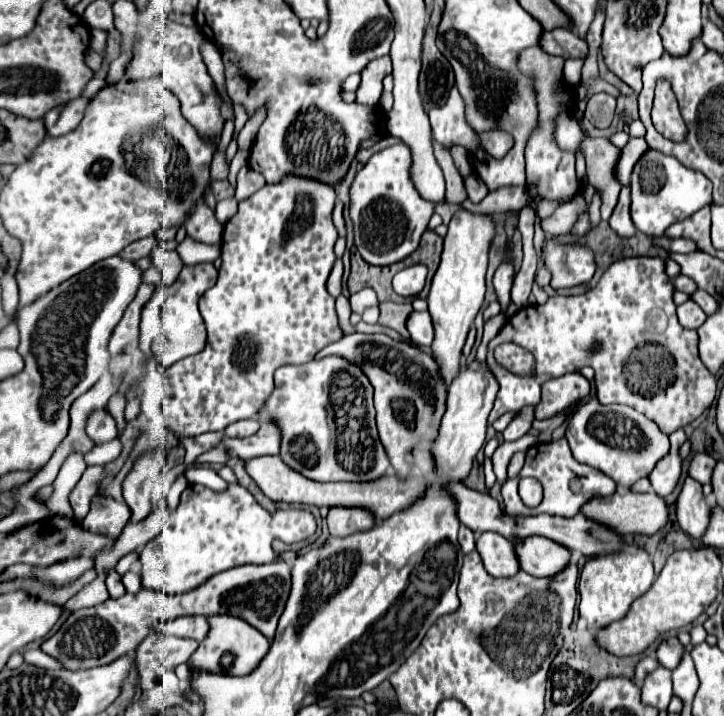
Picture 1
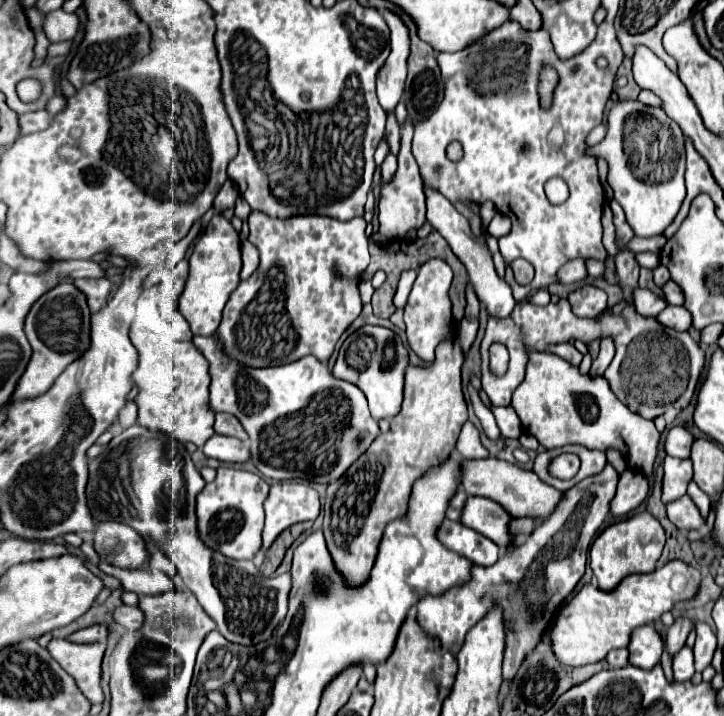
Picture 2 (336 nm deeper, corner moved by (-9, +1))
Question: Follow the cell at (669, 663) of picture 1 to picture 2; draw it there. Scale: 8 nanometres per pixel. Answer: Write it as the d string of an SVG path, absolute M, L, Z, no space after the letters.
M644 625L632 633L628 651L632 665L640 669L652 669L660 663L660 657L664 653L664 639L652 625Z

